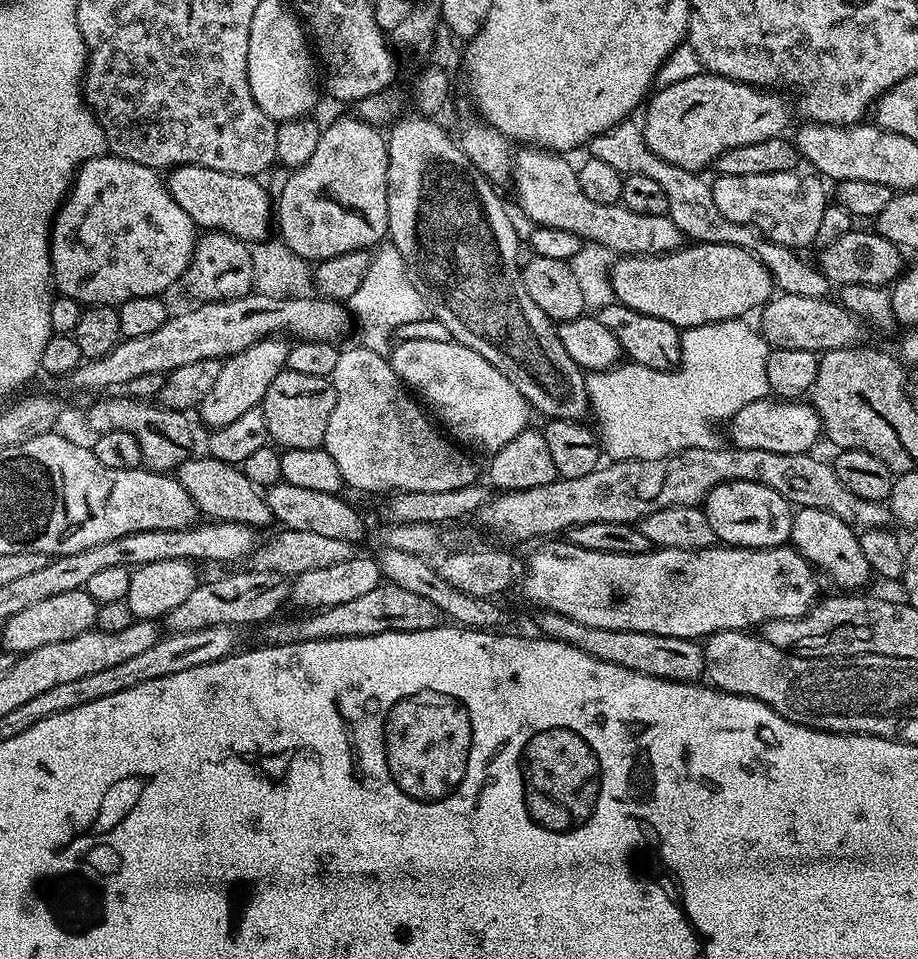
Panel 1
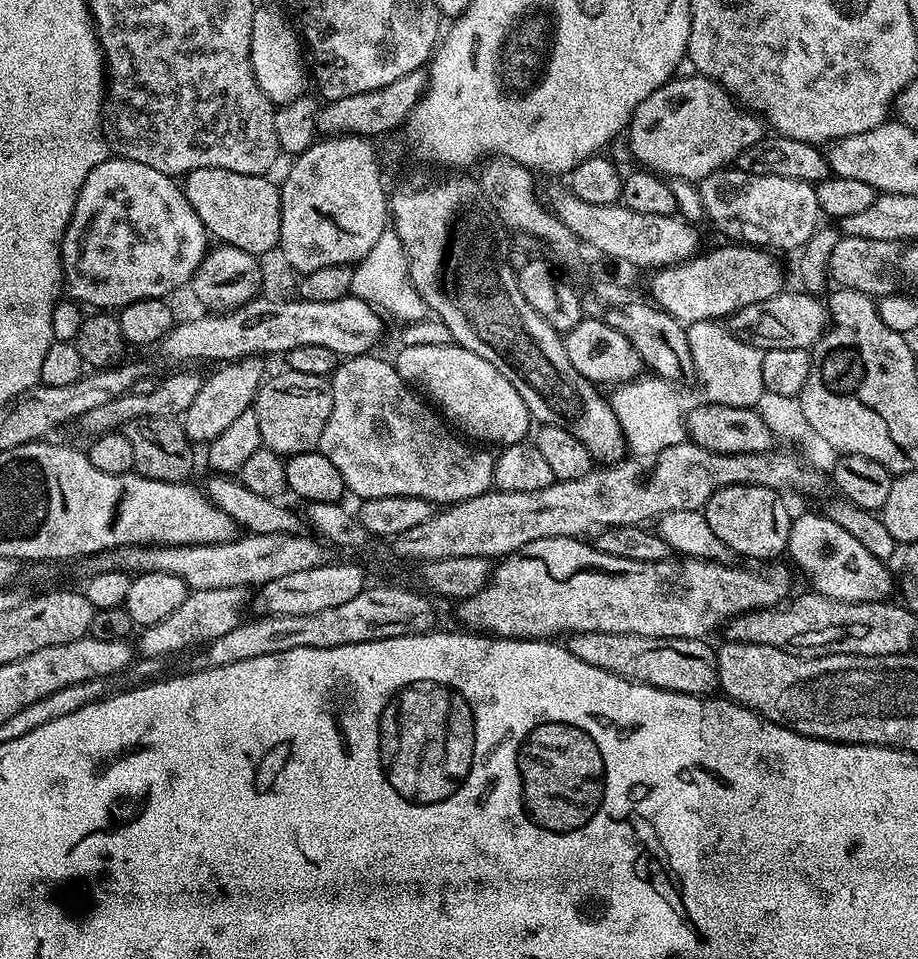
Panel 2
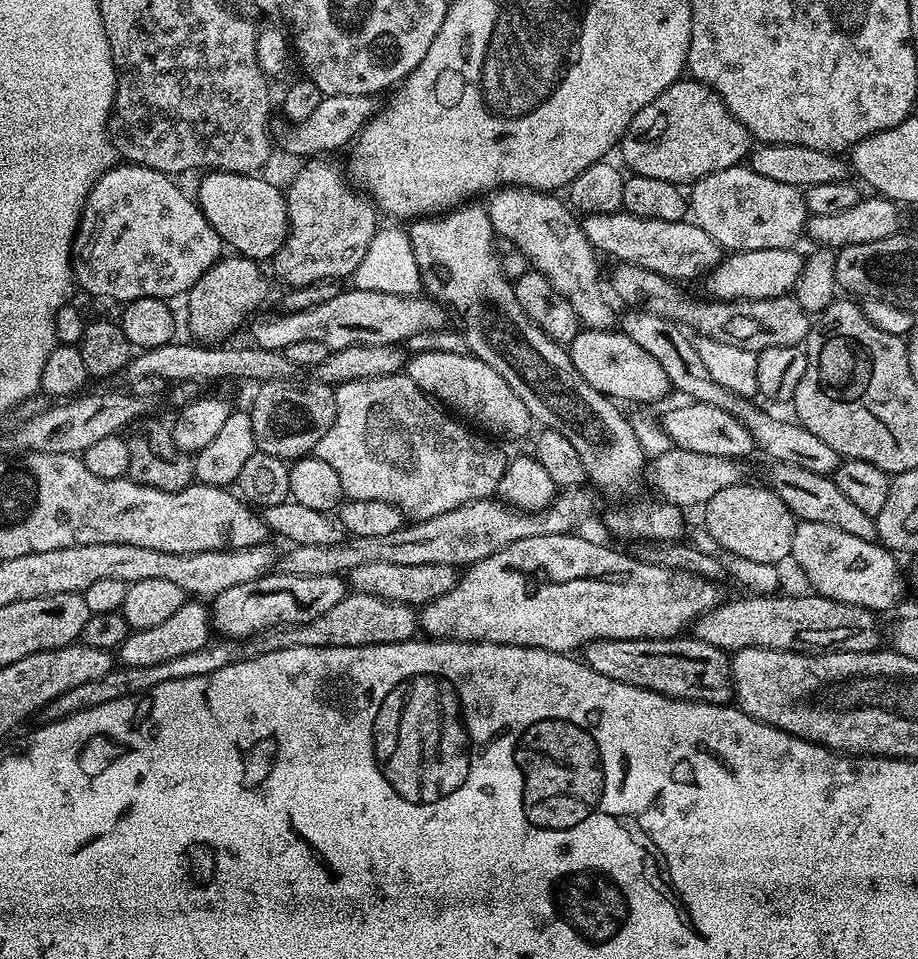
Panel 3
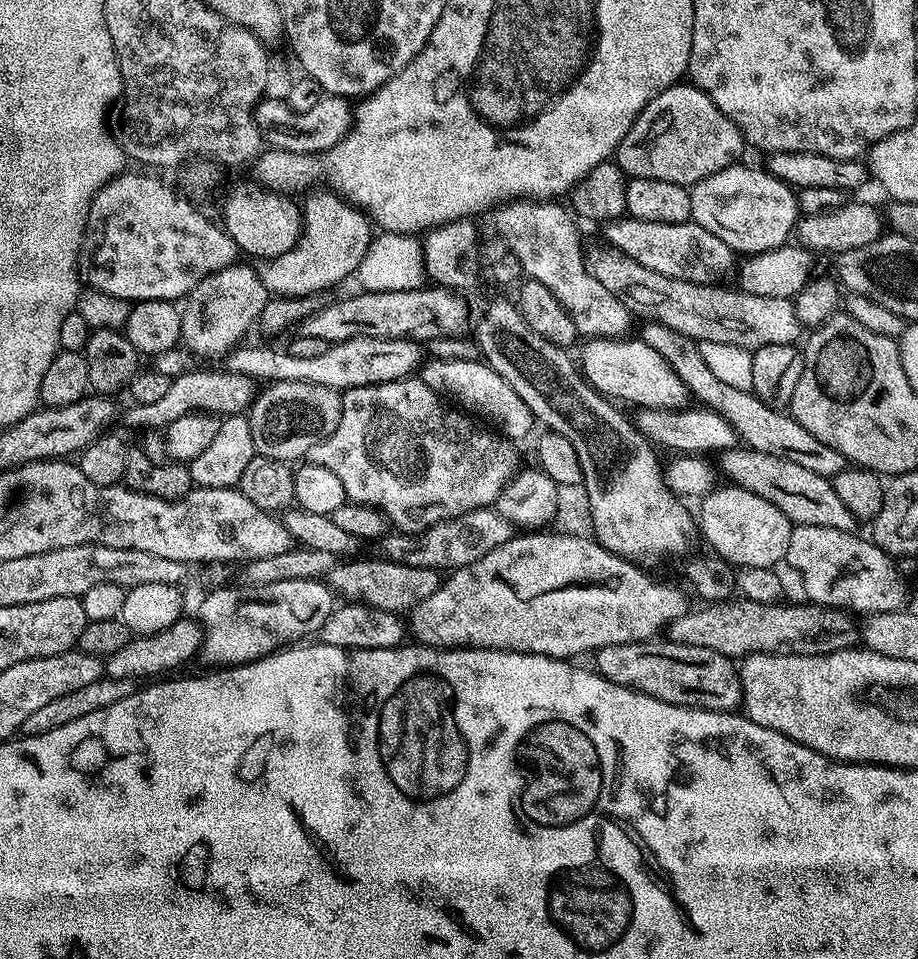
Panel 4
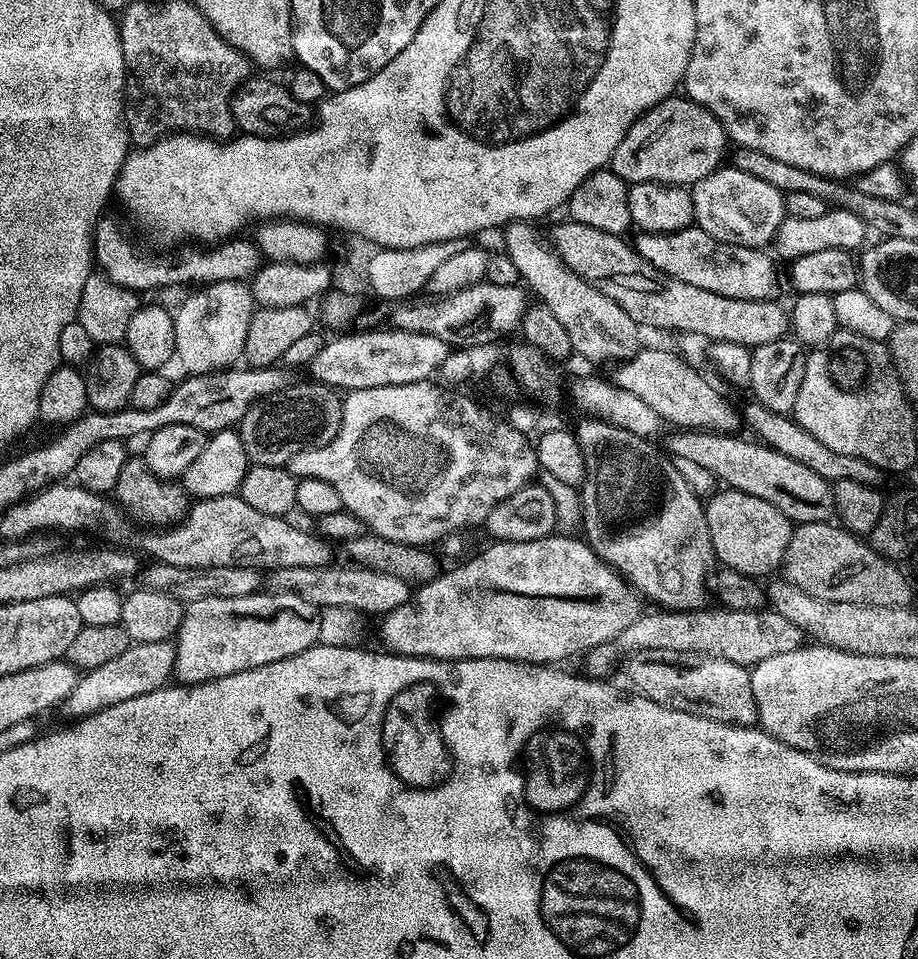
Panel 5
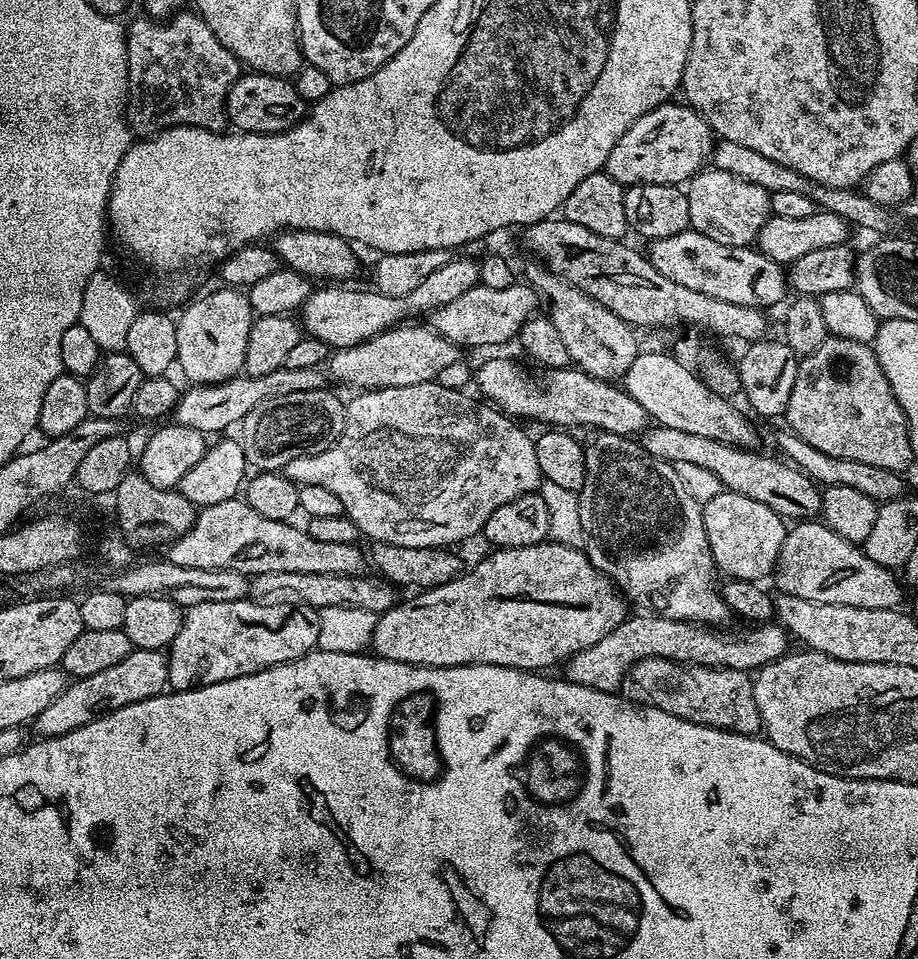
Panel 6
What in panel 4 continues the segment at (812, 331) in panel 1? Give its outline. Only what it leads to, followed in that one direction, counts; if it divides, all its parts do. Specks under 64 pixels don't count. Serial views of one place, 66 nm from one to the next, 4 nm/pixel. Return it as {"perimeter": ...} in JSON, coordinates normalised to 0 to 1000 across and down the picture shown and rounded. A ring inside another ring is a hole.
{"perimeter":[[[653,253],[647,255],[642,263],[639,260],[641,285],[651,290],[651,294],[656,294],[656,298],[660,298],[660,302],[664,302],[664,307],[669,307],[669,311],[673,311],[673,315],[678,315],[678,319],[682,319],[682,323],[688,326],[690,331],[697,333],[698,330],[698,335],[730,340],[730,344],[739,344],[739,348],[747,348],[747,352],[759,357],[791,357],[791,361],[804,361],[816,365],[844,359],[867,359],[873,353],[874,339],[869,336],[863,313],[859,311],[821,307],[802,298],[789,300],[793,298],[757,296],[756,294],[743,294],[739,290],[725,290],[712,282],[704,282],[704,277],[691,273],[691,269],[678,265],[666,254]]]}

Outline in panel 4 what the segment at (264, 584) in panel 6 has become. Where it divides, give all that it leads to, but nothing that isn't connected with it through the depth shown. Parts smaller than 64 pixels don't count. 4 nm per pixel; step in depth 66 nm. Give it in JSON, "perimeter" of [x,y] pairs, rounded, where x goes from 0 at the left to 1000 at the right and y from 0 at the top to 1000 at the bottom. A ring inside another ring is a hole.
{"perimeter":[[[379,582],[366,589],[355,600],[355,608],[371,627],[381,630],[398,630],[412,636],[432,640],[448,639],[481,608],[481,601],[476,593],[442,590],[422,582],[415,584],[397,584],[398,582]]]}

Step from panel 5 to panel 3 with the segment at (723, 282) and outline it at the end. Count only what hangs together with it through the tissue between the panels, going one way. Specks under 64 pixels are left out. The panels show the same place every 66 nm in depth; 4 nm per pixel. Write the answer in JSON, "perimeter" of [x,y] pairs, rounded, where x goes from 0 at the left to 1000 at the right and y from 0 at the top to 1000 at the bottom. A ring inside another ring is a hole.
{"perimeter":[[[676,219],[664,223],[636,225],[634,237],[638,248],[650,264],[658,266],[659,263],[662,267],[669,267],[673,273],[699,277],[733,294],[746,294],[745,292],[754,292],[757,288],[770,289],[786,270],[784,254],[778,252],[778,248],[773,248],[769,240],[748,228],[739,231],[717,231],[695,227]]]}

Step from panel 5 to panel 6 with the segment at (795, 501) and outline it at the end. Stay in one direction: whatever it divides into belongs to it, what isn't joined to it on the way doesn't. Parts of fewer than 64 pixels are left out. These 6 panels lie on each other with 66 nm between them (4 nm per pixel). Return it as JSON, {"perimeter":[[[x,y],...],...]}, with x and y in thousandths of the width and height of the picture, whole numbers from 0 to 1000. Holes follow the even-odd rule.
{"perimeter":[[[710,444],[700,452],[702,467],[712,478],[727,480],[730,484],[739,482],[756,482],[767,490],[773,490],[785,506],[794,513],[803,513],[813,519],[821,519],[821,523],[830,523],[830,528],[839,528],[850,538],[871,544],[877,540],[889,540],[895,534],[895,509],[885,497],[857,479],[849,474],[836,475],[829,469],[803,467],[801,463],[792,463],[778,457],[764,457],[760,453],[747,453],[747,448],[734,448]]]}

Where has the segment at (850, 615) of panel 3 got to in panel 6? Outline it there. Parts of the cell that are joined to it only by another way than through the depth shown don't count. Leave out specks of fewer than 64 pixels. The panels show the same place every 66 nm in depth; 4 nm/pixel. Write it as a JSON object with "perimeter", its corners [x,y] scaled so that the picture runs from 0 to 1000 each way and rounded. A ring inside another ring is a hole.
{"perimeter":[[[705,640],[706,642],[685,641],[660,665],[638,678],[630,678],[617,690],[617,708],[623,713],[650,717],[657,722],[671,722],[674,713],[681,712],[688,694],[699,686],[730,686],[743,688],[751,692],[760,692],[765,697],[794,697],[805,701],[822,702],[833,697],[839,690],[849,688],[859,679],[861,664],[847,649],[822,651],[812,654],[810,663],[796,663],[789,657],[777,657],[771,653],[753,651],[746,647],[735,647],[724,642]]]}

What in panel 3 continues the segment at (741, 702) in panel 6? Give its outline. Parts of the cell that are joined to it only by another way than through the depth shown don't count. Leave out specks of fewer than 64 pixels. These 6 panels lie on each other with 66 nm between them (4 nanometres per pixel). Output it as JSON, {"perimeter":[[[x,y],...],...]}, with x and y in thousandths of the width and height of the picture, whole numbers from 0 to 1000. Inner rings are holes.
{"perimeter":[[[660,665],[644,667],[634,677],[634,687],[651,703],[686,715],[703,717],[735,730],[755,730],[767,734],[793,734],[798,729],[794,681],[757,665],[727,667],[687,667]]]}

